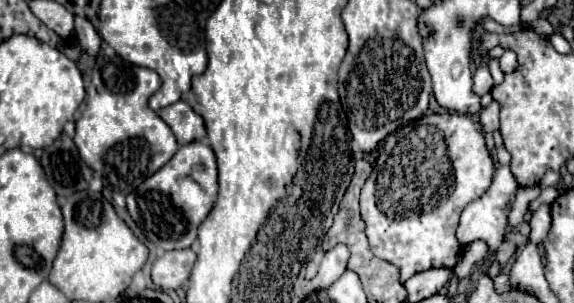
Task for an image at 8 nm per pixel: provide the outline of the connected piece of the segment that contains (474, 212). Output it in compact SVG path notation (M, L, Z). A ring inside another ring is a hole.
M500 166L494 174L494 182L492 186L486 190L486 194L478 200L474 200L472 204L468 204L460 216L460 226L458 226L458 240L460 242L474 242L474 240L484 240L492 250L498 248L504 240L506 228L508 228L508 212L510 206L514 202L518 190L518 182L514 178L514 174L510 172L510 166Z

